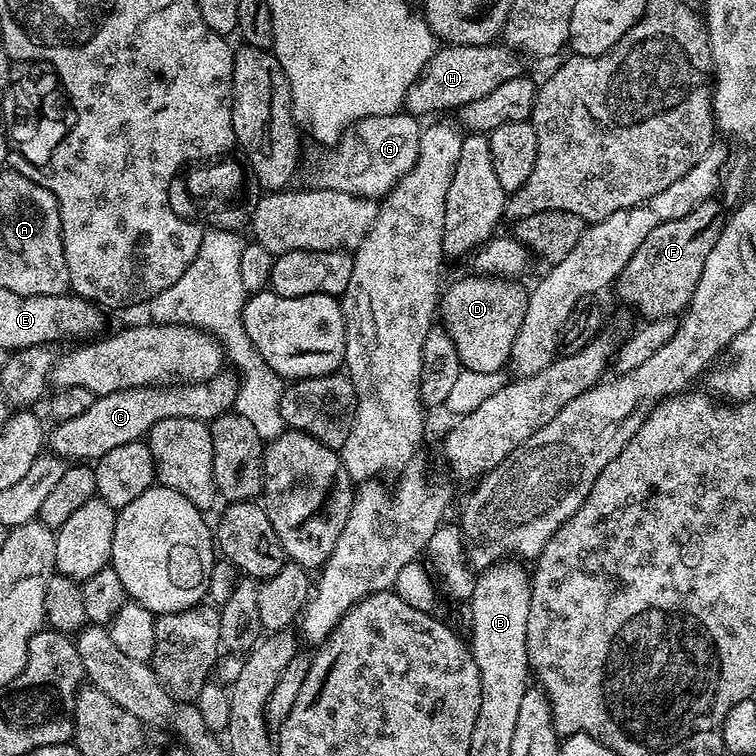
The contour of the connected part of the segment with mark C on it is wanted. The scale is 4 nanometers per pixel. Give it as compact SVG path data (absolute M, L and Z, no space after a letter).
M221 370L214 378L203 380L201 384L131 388L125 392L98 396L86 414L59 421L56 429L47 433L47 451L64 462L95 462L110 454L110 450L126 446L126 442L144 440L149 430L162 422L162 418L214 421L233 407L239 394L241 377L235 371L228 371Z

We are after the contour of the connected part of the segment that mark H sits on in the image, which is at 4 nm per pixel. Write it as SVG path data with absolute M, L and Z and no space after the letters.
M504 42L457 44L445 49L445 52L444 49L437 51L408 93L407 111L417 118L424 118L427 112L444 112L447 108L458 107L459 104L460 107L466 106L469 101L498 90L502 82L510 82L522 72L521 53Z

